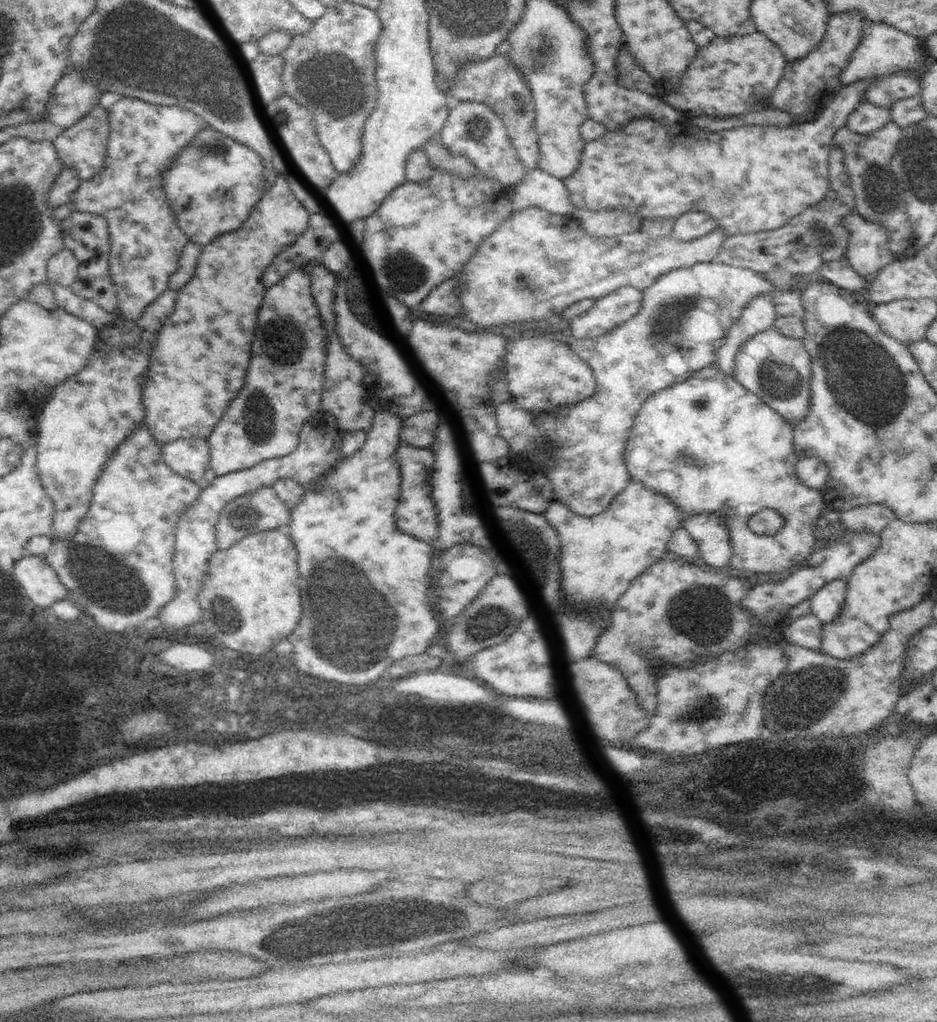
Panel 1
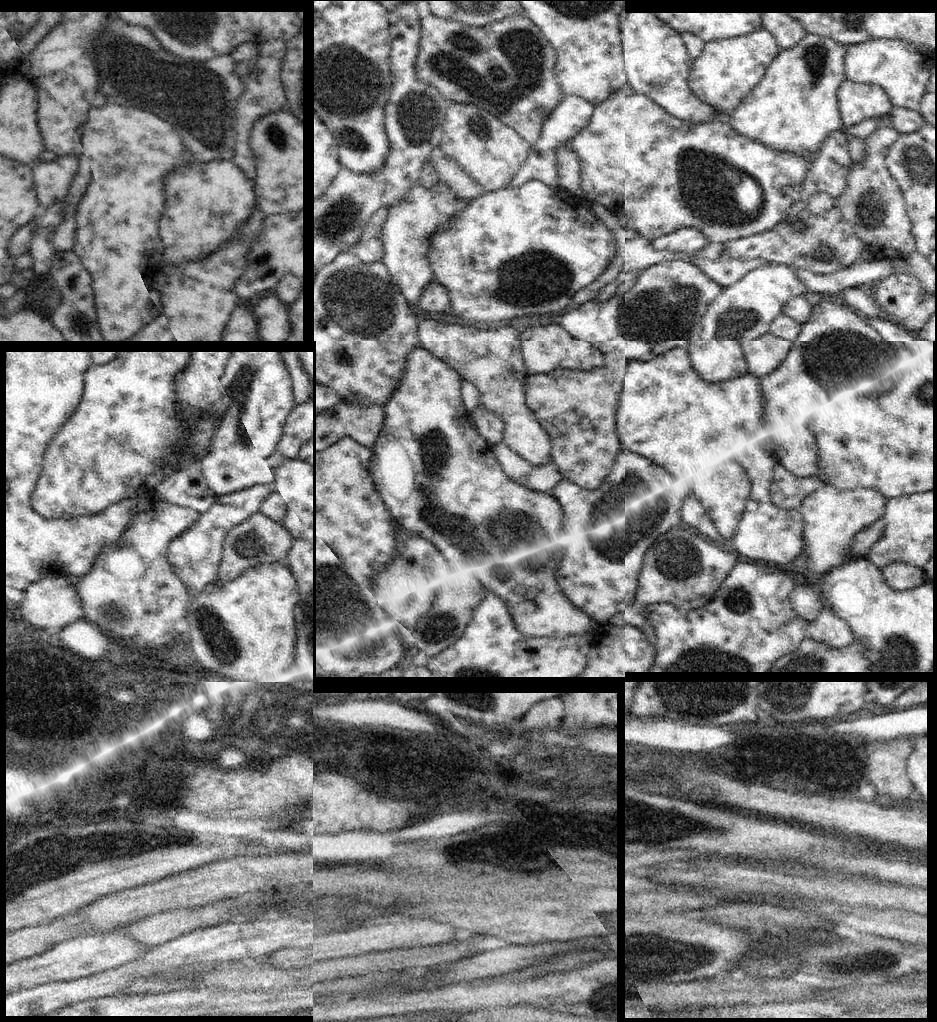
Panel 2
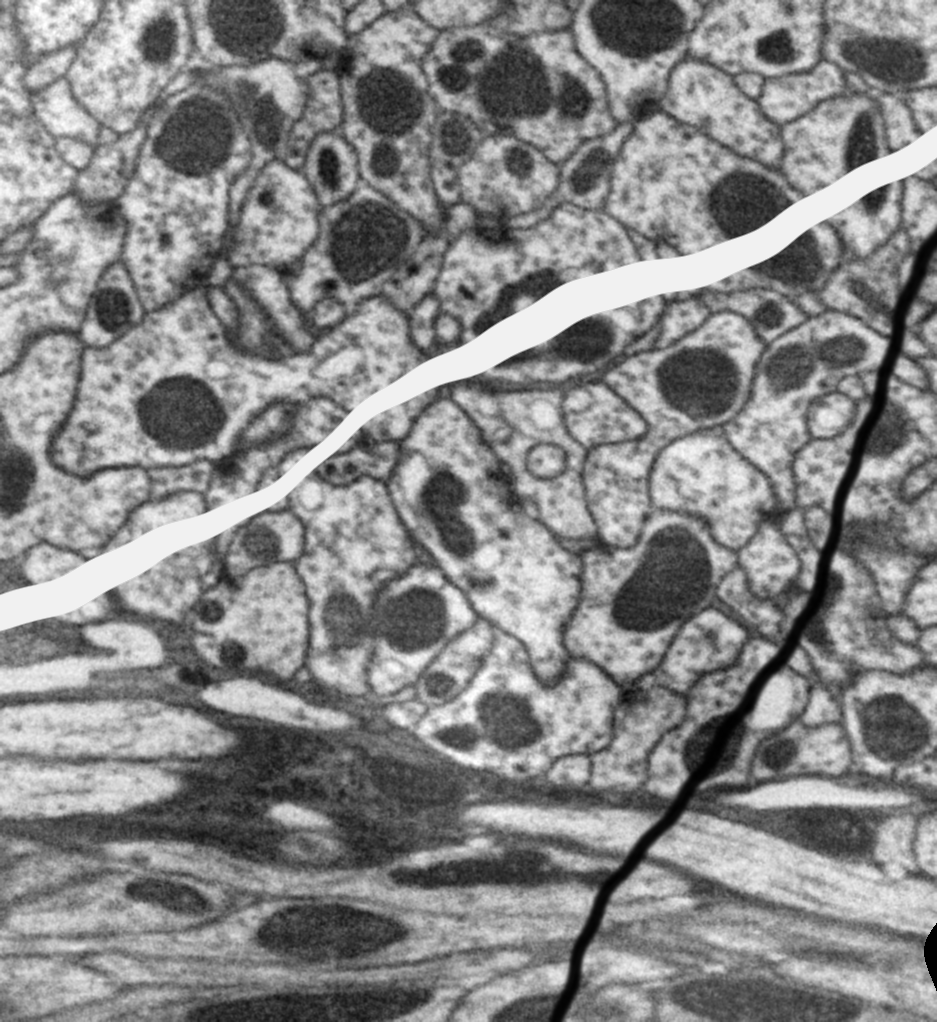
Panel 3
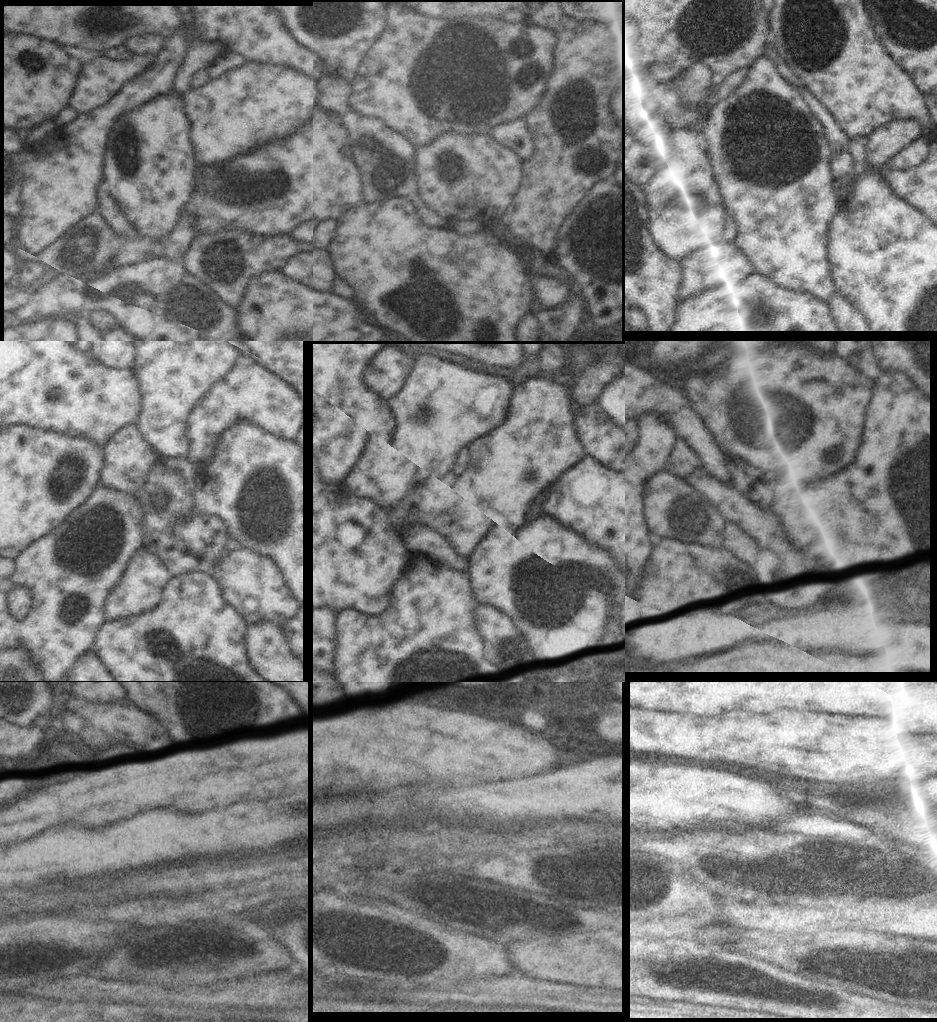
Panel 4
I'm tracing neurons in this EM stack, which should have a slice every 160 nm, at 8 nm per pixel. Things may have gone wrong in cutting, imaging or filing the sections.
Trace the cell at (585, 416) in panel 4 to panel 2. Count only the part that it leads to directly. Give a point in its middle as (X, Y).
(364, 425)

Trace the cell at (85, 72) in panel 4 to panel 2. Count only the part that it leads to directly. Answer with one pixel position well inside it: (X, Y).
(856, 102)

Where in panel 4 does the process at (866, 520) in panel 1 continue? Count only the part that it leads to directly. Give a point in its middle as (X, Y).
(68, 573)

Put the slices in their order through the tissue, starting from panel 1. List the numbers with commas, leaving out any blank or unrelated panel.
1, 2, 3, 4

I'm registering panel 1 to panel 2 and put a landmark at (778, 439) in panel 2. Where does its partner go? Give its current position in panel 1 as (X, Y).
(782, 468)

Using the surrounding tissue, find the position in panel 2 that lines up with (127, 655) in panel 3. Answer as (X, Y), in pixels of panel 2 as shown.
(122, 656)

